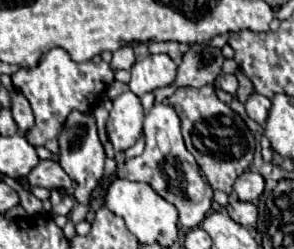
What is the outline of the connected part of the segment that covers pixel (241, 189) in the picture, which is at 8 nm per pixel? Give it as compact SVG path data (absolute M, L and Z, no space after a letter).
M249 168L241 176L237 176L237 180L233 184L233 190L237 192L239 200L247 200L247 202L257 202L259 196L263 194L263 188L265 188L263 176L253 168Z

